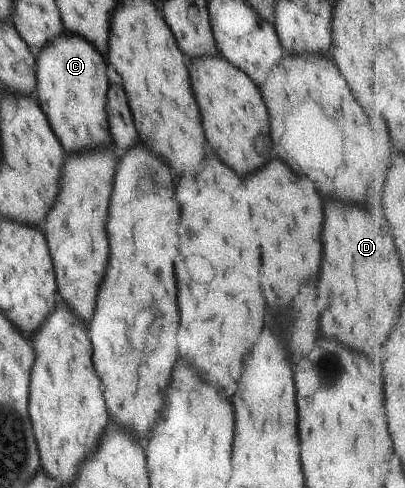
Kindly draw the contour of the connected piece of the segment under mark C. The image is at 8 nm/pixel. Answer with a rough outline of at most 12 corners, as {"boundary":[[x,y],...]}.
{"boundary":[[62,32],[34,98],[64,154],[110,147],[108,61]]}

